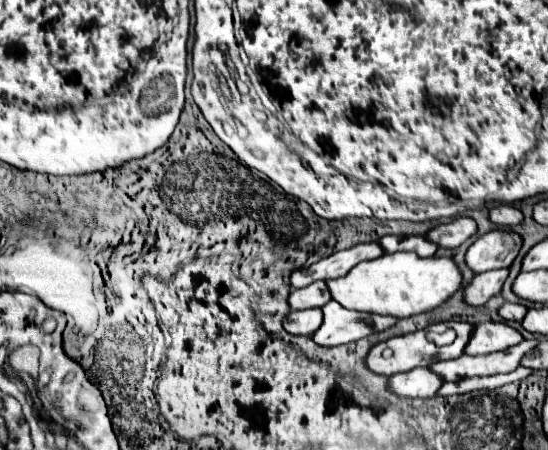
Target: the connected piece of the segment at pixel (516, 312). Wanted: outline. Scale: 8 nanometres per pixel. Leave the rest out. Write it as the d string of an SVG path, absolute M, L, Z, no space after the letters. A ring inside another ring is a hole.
M504 302L502 308L500 308L498 312L500 312L500 316L502 316L504 320L518 320L518 322L520 322L520 320L526 316L528 308L522 306L522 304L510 304L510 302Z

